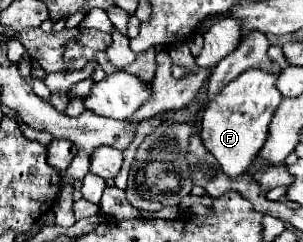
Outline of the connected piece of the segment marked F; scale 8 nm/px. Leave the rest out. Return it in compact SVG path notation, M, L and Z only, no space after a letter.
M257 67L247 69L237 79L227 83L217 95L217 99L211 101L205 109L201 123L201 139L229 177L237 177L247 171L249 163L267 141L269 123L283 99L279 95L279 89L275 87L277 75L279 73L269 73Z

